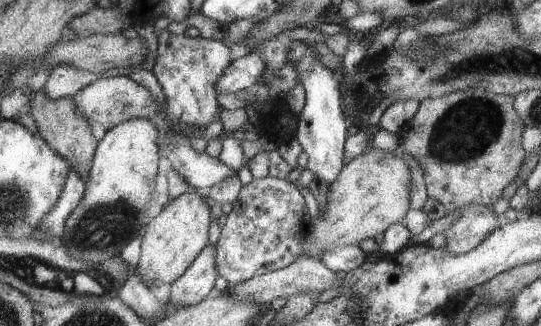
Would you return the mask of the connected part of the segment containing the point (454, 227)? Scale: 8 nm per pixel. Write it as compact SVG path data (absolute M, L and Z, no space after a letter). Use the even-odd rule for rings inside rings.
M468 204L460 210L460 217L442 232L446 248L451 254L458 255L476 247L486 235L508 220L503 214L494 215L491 206Z

